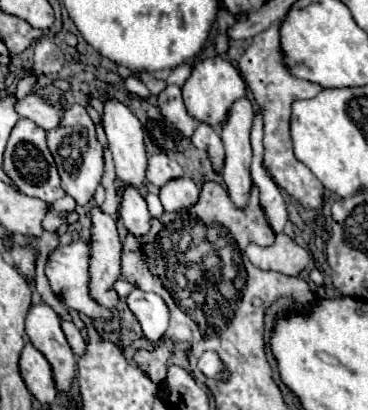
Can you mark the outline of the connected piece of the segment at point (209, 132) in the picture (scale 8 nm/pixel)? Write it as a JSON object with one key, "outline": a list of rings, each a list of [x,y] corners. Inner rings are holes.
{"outline":[[[199,122],[199,126],[195,128],[195,132],[193,132],[193,136],[191,136],[191,142],[193,142],[197,148],[207,150],[207,152],[211,154],[213,166],[215,166],[217,172],[223,168],[223,158],[225,158],[225,154],[223,154],[223,142],[221,142],[219,132],[217,132],[213,126],[207,126],[207,124]]]}

